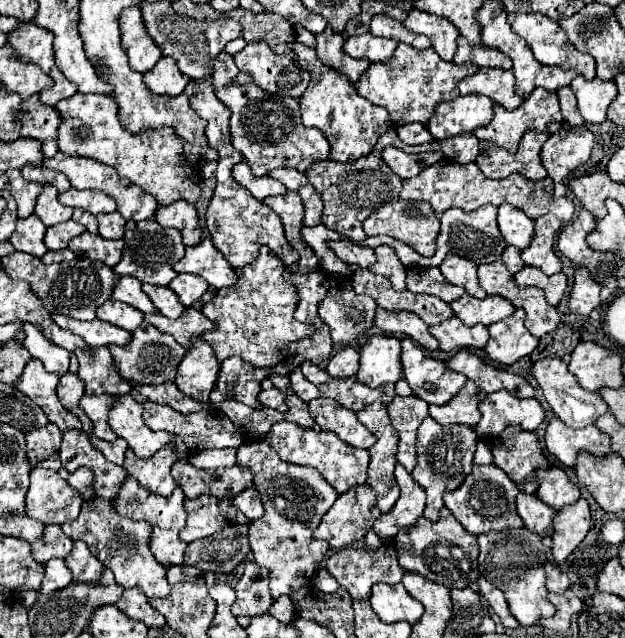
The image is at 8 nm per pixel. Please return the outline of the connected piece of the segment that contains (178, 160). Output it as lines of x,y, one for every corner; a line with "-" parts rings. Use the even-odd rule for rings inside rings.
75,93
73,97
59,101
55,105
55,109
59,109
59,115
61,115
61,125
57,129
57,133
59,133
57,145
59,145
61,153
91,157
91,159
95,159
99,163
111,165
119,173
119,177
127,177
129,181
139,185
143,191
151,193
159,205
171,205
171,203
175,203
179,199
195,203
199,199
199,195
201,195
201,175
183,157
183,139
175,137
175,133
171,133
171,129
163,127
163,129
147,129
143,133
131,133
129,129
125,129
119,123
117,105
113,101
113,97
109,97
109,95

